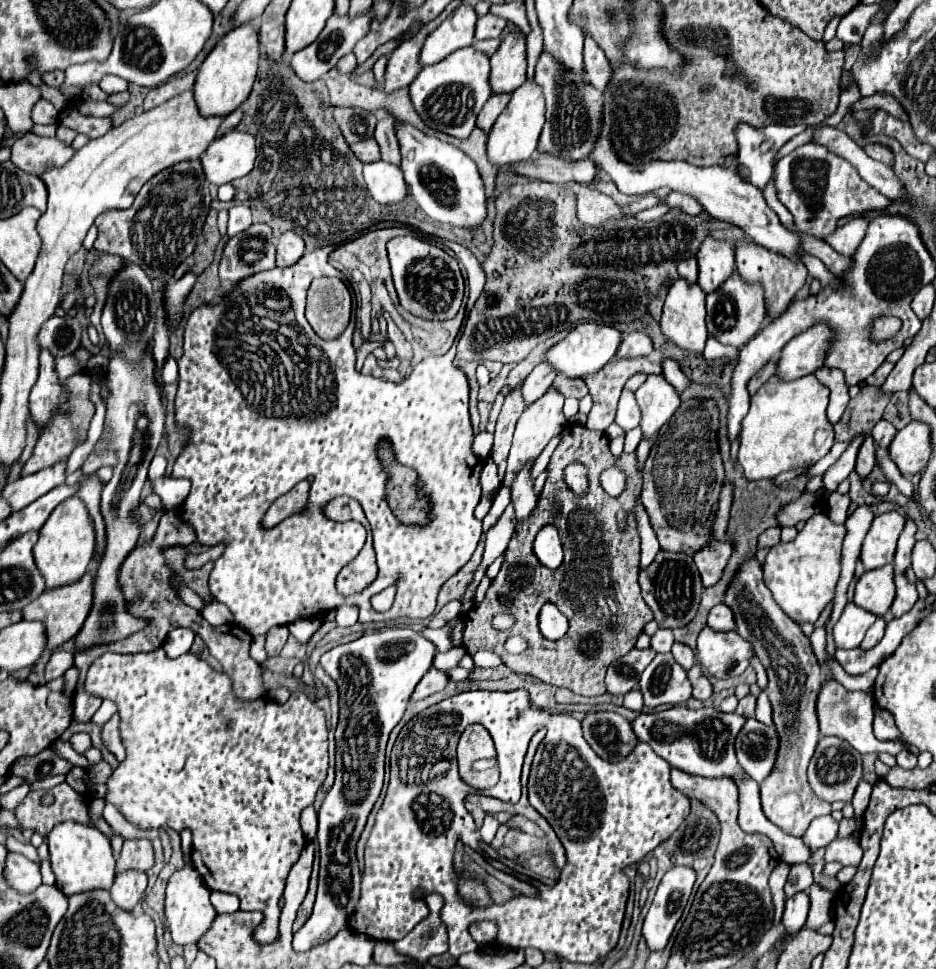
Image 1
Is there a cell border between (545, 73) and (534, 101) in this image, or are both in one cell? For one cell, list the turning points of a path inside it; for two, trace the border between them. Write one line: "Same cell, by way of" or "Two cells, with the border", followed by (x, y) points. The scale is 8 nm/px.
Two cells, with the border (535, 81), (543, 89), (543, 94), (545, 97), (545, 123), (538, 141), (537, 150)

